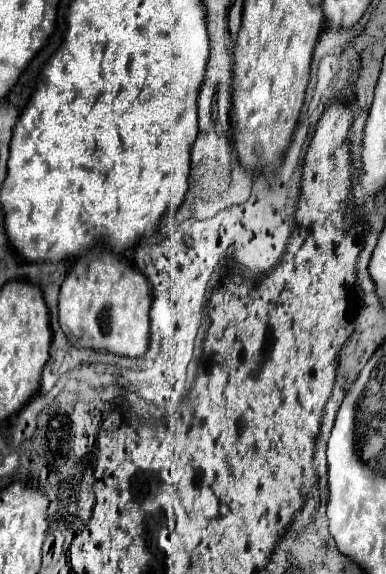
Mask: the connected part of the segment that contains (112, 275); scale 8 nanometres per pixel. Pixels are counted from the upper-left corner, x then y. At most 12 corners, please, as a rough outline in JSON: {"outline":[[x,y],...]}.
{"outline":[[104,246],[76,260],[58,298],[72,346],[138,358],[152,298]]}

